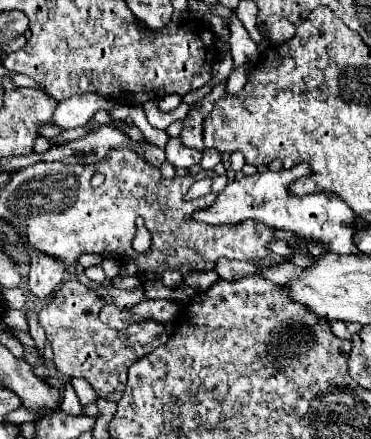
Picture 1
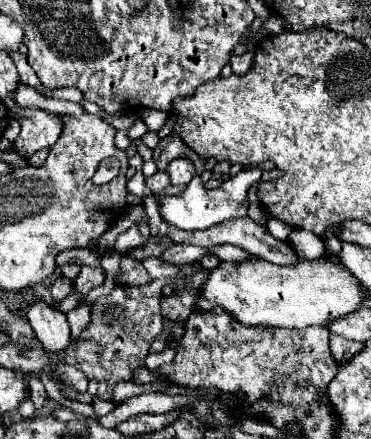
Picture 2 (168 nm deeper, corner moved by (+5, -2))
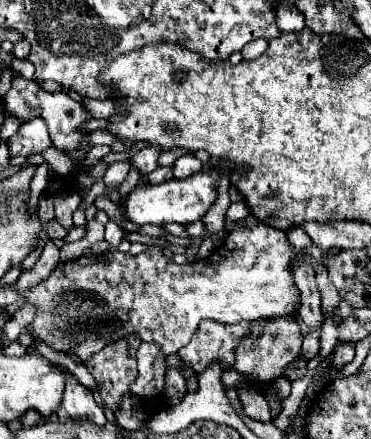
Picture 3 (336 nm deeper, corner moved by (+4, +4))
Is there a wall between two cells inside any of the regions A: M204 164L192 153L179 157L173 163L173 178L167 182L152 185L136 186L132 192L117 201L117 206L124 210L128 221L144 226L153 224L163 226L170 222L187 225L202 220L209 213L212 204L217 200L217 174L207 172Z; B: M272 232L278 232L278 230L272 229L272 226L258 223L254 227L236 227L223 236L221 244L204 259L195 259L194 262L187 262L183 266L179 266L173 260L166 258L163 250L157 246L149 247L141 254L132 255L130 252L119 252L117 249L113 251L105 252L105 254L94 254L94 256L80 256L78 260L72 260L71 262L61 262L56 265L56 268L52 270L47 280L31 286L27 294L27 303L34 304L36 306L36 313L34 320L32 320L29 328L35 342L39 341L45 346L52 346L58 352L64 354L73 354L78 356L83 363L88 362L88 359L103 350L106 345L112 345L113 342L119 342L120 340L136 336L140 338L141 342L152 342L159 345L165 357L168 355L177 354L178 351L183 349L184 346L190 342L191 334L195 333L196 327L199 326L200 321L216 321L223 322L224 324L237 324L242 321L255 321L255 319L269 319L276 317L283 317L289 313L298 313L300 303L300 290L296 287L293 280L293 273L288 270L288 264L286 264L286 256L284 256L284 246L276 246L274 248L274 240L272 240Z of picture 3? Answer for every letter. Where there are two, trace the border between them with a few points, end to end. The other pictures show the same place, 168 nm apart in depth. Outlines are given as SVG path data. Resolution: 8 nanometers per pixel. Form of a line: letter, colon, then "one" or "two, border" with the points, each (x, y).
A: two, border (204, 168), (189, 174), (185, 178), (173, 177)
B: one

